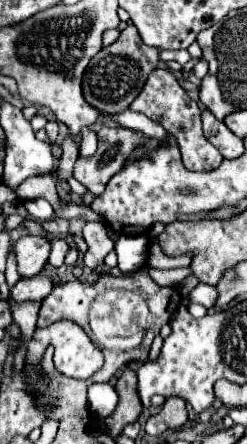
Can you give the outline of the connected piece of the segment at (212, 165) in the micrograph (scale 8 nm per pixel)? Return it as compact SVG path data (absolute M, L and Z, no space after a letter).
M155 69L149 75L143 91L131 103L131 111L145 113L151 121L163 125L165 131L177 139L181 155L183 155L183 163L187 169L211 171L211 169L217 169L219 163L223 161L221 153L205 139L205 135L201 131L201 109L199 109L199 105L185 93L185 89L179 85L179 81L175 79L175 75L169 69Z

